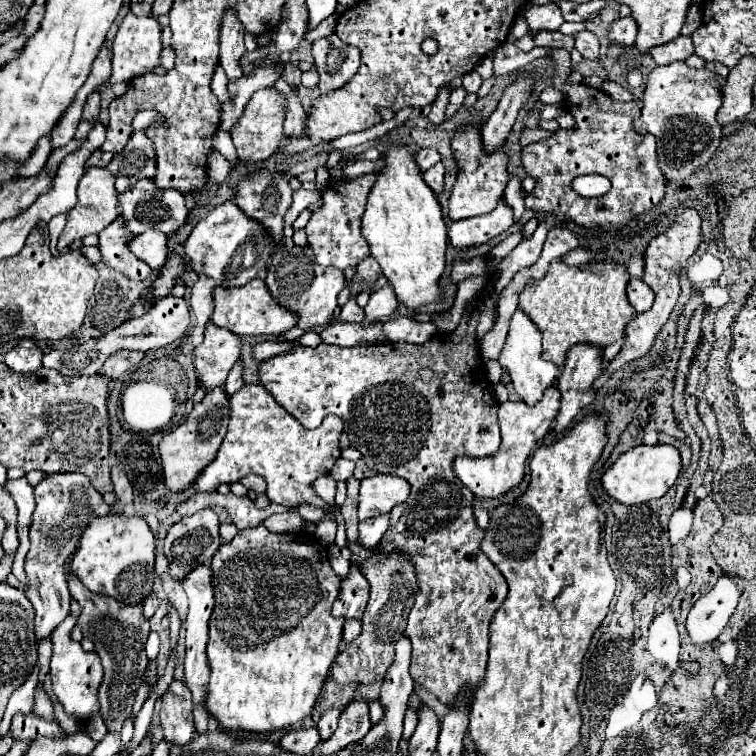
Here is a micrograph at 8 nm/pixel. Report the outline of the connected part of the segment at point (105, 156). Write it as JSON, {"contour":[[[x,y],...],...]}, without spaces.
{"contour":[[[94,150],[92,152],[92,156],[86,160],[86,168],[90,168],[90,166],[108,166],[110,164],[110,160],[112,160],[112,152],[104,152],[104,150]]]}

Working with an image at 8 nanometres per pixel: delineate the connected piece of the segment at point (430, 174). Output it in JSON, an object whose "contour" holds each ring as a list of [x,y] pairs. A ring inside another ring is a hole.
{"contour":[[[438,162],[436,166],[432,166],[430,170],[426,170],[424,174],[426,184],[434,190],[434,194],[440,194],[444,190],[444,166]]]}

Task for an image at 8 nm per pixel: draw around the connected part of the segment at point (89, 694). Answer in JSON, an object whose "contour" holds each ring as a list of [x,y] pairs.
{"contour":[[[70,614],[52,634],[52,644],[54,644],[54,652],[52,652],[52,660],[50,660],[50,678],[52,678],[52,688],[56,698],[60,700],[60,704],[64,706],[66,714],[76,716],[78,724],[86,726],[88,718],[92,714],[98,714],[100,710],[100,702],[98,702],[98,688],[102,684],[102,664],[98,660],[98,656],[94,652],[86,652],[80,642],[74,642],[70,638],[70,630],[74,628],[76,618]]]}

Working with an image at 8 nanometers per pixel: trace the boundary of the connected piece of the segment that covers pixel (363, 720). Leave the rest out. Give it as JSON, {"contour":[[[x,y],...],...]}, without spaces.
{"contour":[[[366,698],[354,700],[342,710],[336,732],[326,742],[318,744],[314,748],[314,754],[334,754],[334,752],[342,750],[344,746],[348,746],[350,742],[366,736],[366,732],[370,728],[372,728],[372,724],[370,724],[368,700]]]}

